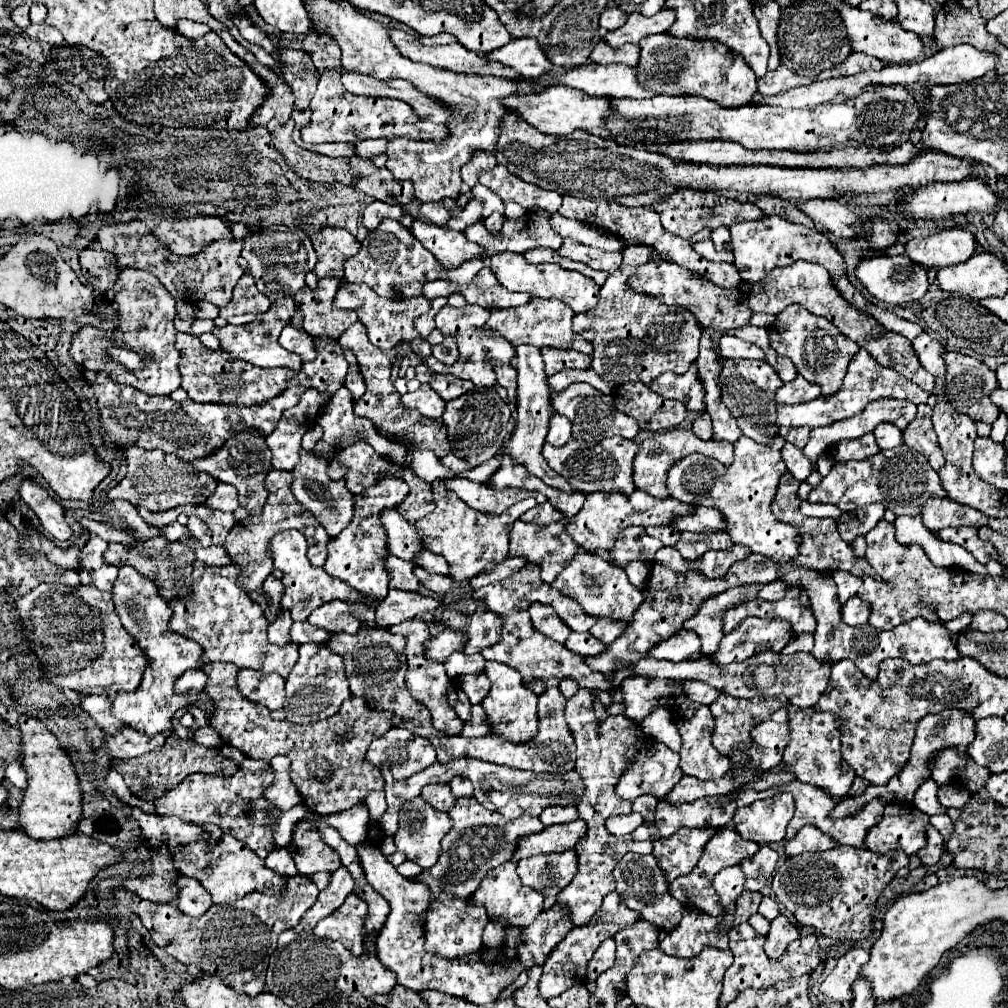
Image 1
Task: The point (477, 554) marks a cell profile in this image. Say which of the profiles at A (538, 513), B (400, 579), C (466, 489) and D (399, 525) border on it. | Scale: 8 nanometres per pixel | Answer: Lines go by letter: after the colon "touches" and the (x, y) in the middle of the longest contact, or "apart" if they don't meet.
A: touches (528, 509)
B: apart
C: touches (488, 512)
D: touches (419, 534)

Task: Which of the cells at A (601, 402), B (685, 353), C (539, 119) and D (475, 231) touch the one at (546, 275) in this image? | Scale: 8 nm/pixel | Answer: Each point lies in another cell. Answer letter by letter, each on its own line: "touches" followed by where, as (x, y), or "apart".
A: apart
B: touches (594, 306)
C: apart
D: touches (505, 251)

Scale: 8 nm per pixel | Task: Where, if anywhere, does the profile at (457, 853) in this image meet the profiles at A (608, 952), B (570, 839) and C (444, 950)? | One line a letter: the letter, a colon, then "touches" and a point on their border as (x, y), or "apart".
A: apart
B: touches (523, 837)
C: touches (450, 894)

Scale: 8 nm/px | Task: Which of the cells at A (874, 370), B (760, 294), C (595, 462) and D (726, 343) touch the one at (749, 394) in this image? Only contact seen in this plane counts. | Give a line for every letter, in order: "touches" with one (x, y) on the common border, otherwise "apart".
A: touches (775, 416)
B: apart
C: apart
D: touches (743, 358)

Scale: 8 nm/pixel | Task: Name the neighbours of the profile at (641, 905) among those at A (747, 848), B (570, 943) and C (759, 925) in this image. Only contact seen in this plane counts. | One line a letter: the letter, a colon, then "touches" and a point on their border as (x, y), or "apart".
A: touches (674, 896)
B: touches (626, 904)
C: apart

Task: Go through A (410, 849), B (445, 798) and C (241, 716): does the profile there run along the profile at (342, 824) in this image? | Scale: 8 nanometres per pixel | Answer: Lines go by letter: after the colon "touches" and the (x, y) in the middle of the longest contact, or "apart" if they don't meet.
A: apart
B: apart
C: touches (343, 809)

